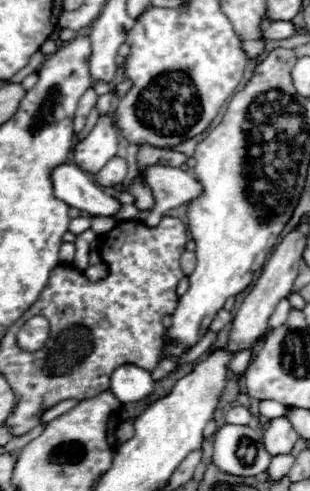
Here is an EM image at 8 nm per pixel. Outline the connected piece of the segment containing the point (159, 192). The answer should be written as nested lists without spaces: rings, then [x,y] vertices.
[[[156,163],[144,167],[142,173],[156,201],[152,213],[144,221],[144,225],[148,227],[156,227],[168,209],[186,205],[188,201],[192,201],[192,197],[200,195],[200,183],[192,173],[184,169],[172,167],[168,163]]]

